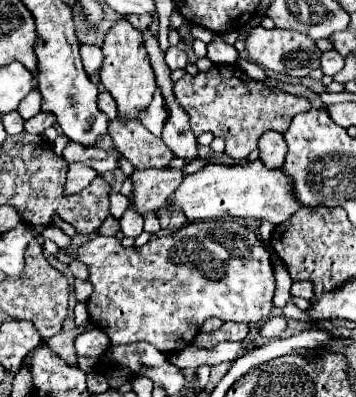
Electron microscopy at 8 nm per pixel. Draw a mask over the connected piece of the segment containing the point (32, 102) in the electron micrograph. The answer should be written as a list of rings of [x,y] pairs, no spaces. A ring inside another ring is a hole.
[[[33,89],[21,103],[19,103],[19,115],[23,117],[23,121],[35,117],[41,111],[41,93],[39,89]]]

